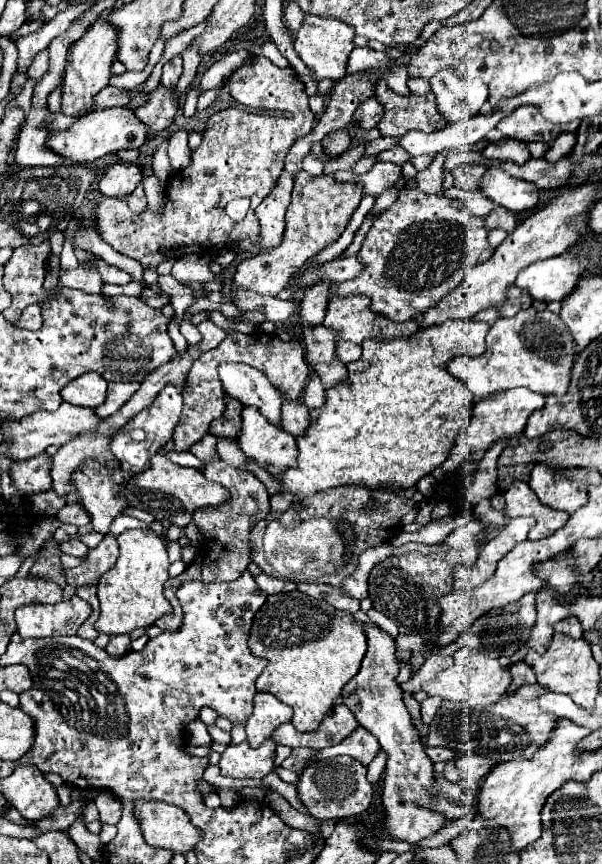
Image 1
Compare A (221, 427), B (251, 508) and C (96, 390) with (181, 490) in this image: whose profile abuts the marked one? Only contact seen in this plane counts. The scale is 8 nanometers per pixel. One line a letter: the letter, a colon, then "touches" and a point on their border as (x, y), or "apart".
A: apart
B: touches (221, 486)
C: apart

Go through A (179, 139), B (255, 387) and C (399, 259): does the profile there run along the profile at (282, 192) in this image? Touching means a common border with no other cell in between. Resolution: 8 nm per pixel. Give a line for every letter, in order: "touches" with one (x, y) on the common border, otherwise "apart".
A: apart
B: apart
C: apart

